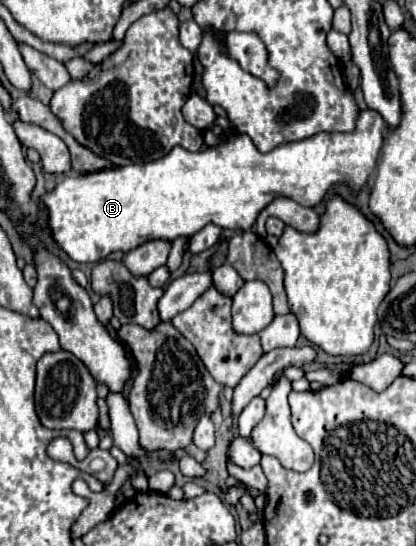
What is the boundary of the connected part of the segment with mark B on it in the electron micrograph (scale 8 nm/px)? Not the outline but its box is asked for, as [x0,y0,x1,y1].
[42,110,382,262]

